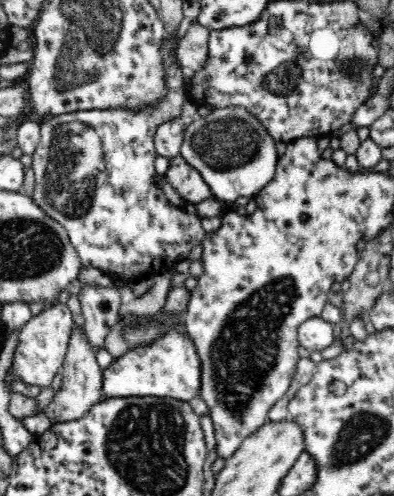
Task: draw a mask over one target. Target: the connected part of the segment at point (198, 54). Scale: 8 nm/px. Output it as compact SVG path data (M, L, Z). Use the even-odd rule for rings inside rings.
M194 20L187 31L180 38L177 50L178 59L183 68L188 71L196 71L205 62L208 53L208 40L210 30Z

